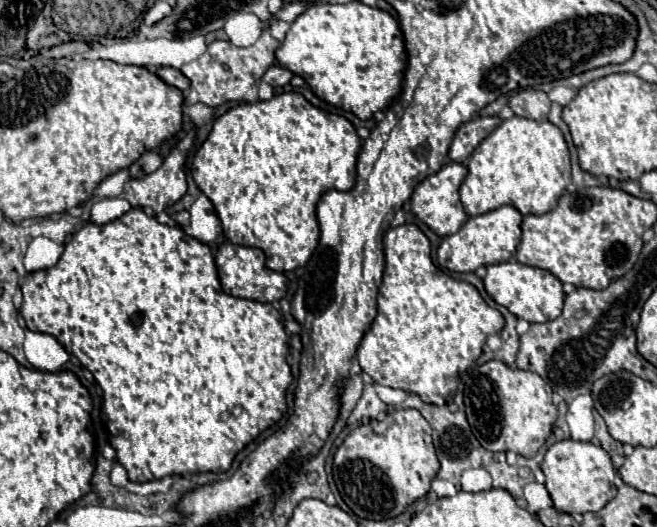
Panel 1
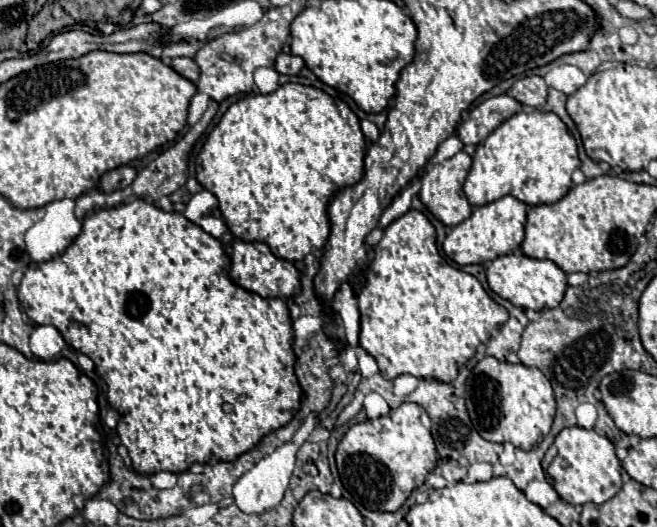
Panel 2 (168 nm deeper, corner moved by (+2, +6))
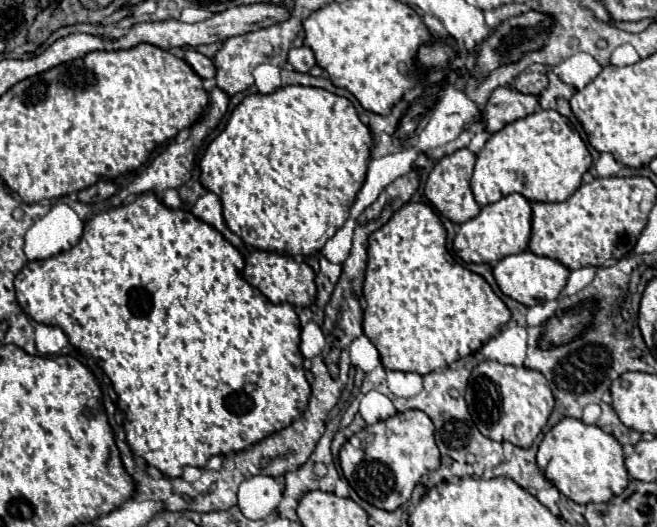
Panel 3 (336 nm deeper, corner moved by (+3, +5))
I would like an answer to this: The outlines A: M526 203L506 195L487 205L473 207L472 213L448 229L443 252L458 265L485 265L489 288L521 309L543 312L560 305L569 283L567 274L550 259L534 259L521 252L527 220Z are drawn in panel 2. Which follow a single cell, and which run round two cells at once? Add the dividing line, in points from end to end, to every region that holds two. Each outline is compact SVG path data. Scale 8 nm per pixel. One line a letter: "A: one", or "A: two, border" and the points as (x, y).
A: two, border (520, 250), (501, 254), (494, 260), (489, 261), (485, 266)

